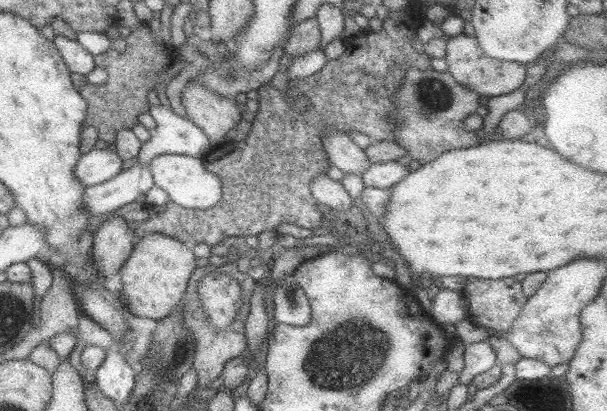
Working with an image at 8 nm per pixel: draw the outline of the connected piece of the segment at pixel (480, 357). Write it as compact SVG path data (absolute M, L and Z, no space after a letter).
M487 340L466 344L463 357L465 365L460 372L458 383L464 385L468 385L478 374L488 371L497 364L496 352Z

